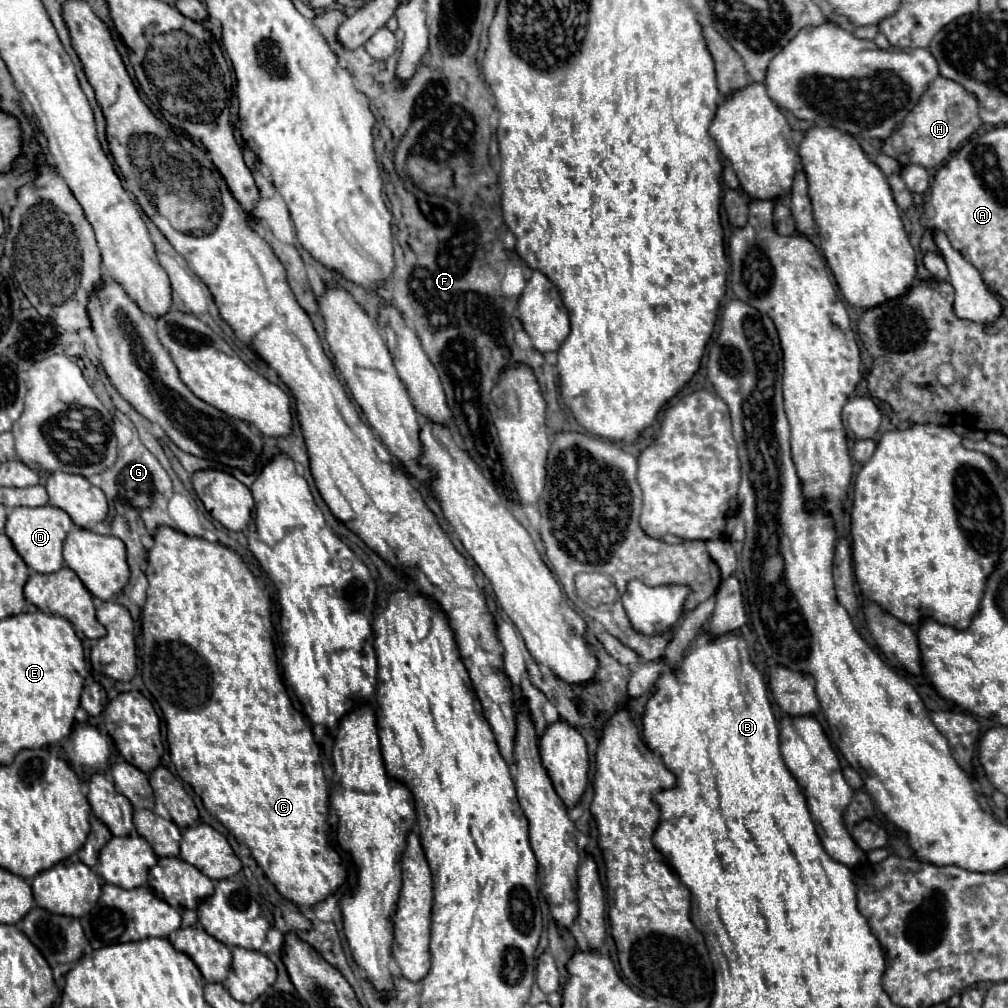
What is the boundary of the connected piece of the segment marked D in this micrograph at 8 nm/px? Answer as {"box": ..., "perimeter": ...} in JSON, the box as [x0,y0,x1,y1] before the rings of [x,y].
{"box":[5,505,73,573],"perimeter":[[[53,505],[43,507],[15,507],[9,511],[5,533],[11,537],[13,547],[23,557],[23,561],[37,573],[55,573],[63,567],[63,541],[67,533],[73,529],[71,517]]]}

